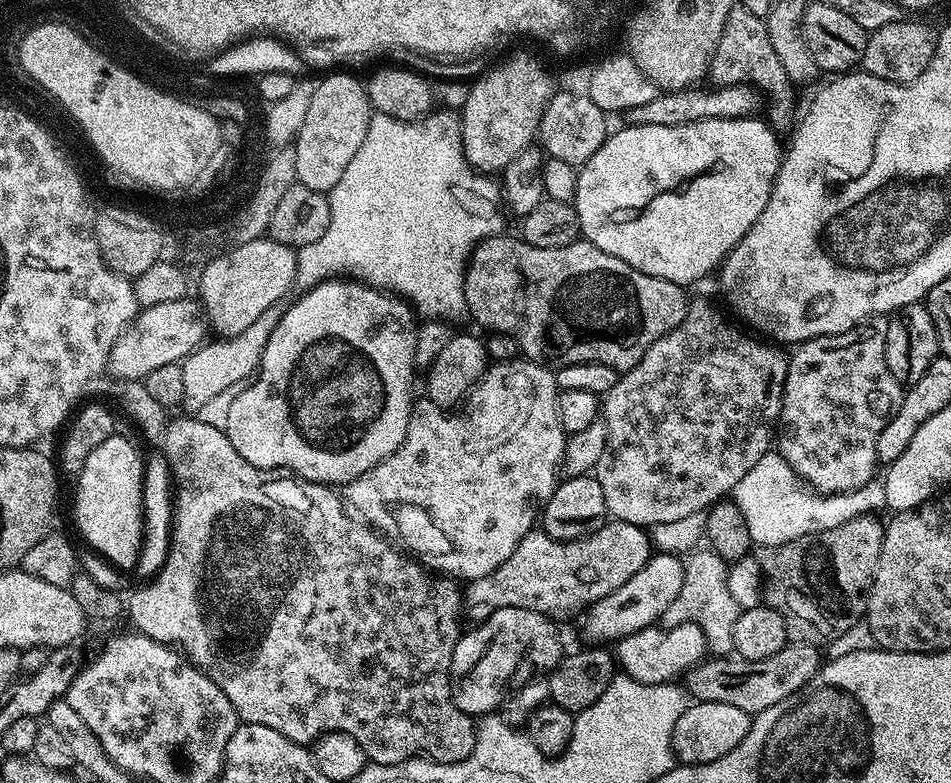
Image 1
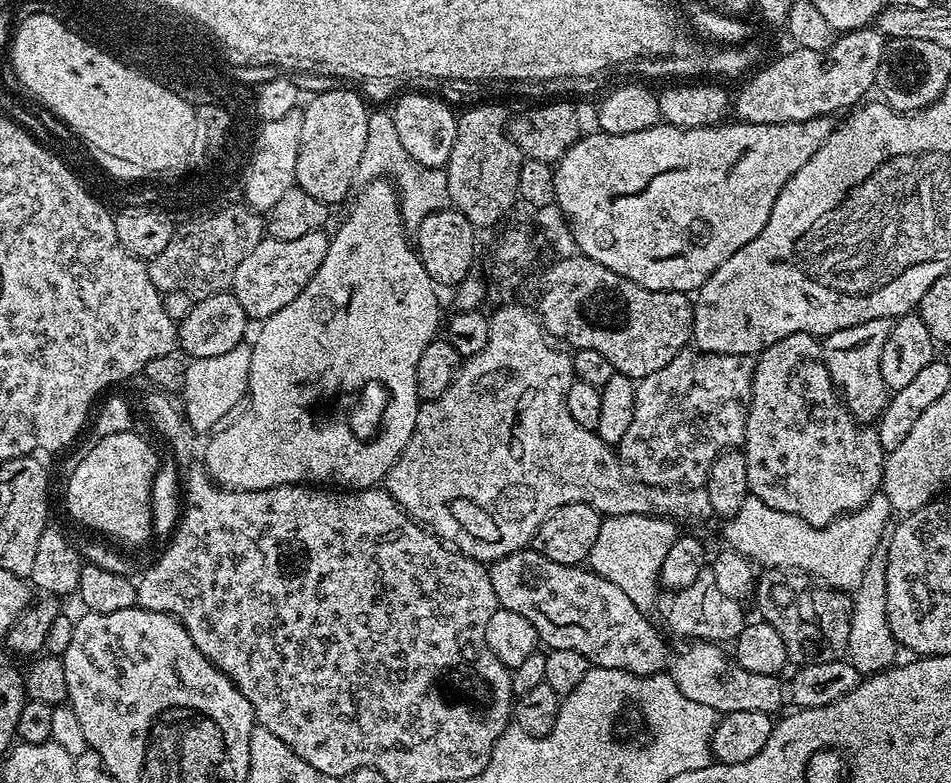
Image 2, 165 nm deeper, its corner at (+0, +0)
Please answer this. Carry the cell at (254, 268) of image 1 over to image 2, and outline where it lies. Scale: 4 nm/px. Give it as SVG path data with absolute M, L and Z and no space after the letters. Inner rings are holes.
M327 231L311 232L303 238L294 238L291 242L282 242L265 238L242 262L235 271L236 285L232 289L232 295L238 298L242 310L246 310L249 321L263 322L268 317L278 314L282 306L290 306L302 290L318 274L318 266L322 266L322 258L326 258L326 250L330 236Z

